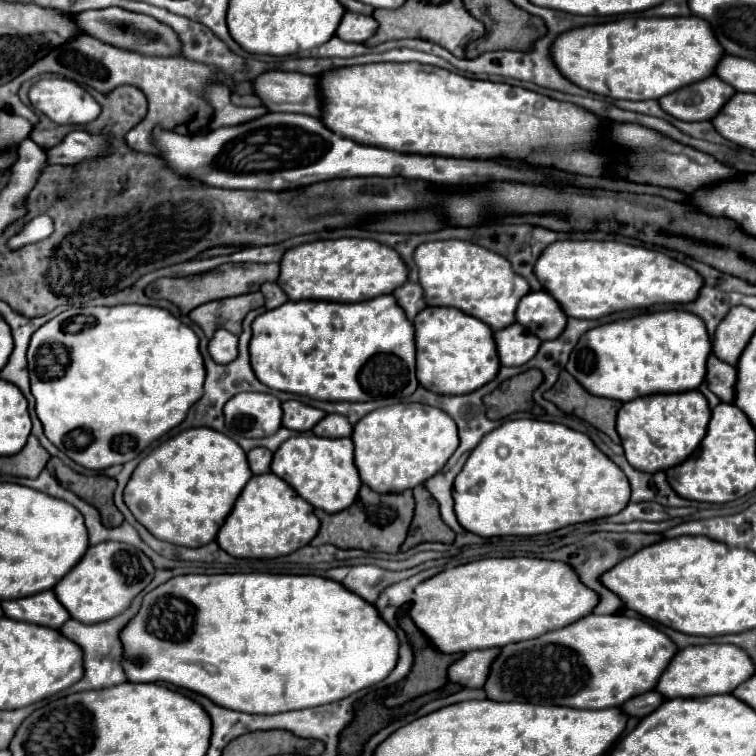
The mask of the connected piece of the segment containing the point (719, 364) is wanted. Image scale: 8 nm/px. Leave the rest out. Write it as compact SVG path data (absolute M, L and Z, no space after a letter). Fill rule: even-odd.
M715 354L707 360L707 386L713 394L721 398L721 402L733 402L733 386L737 380L735 366L719 360Z

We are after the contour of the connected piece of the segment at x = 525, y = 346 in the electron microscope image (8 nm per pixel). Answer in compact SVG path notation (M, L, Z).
M517 322L493 332L493 336L501 366L521 366L529 362L537 354L541 344L541 340L535 334L531 334L529 330L525 332L525 328Z

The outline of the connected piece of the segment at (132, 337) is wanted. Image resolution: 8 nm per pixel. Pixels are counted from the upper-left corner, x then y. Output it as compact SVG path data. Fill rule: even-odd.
M123 304L113 308L69 308L35 330L27 360L31 392L37 400L37 416L43 422L45 436L73 462L91 470L105 470L133 460L153 440L179 426L187 410L203 394L205 368L195 332L167 310L155 306Z

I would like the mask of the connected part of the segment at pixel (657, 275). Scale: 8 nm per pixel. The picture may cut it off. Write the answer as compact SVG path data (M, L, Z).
M563 240L555 242L555 246L547 246L543 252L543 258L535 262L535 276L539 282L543 282L543 288L559 302L563 312L571 318L601 318L619 310L631 310L631 308L647 308L651 304L685 304L697 298L699 288L703 286L701 276L677 262L675 258L641 248L641 246L629 246L623 242L599 242L599 240Z

